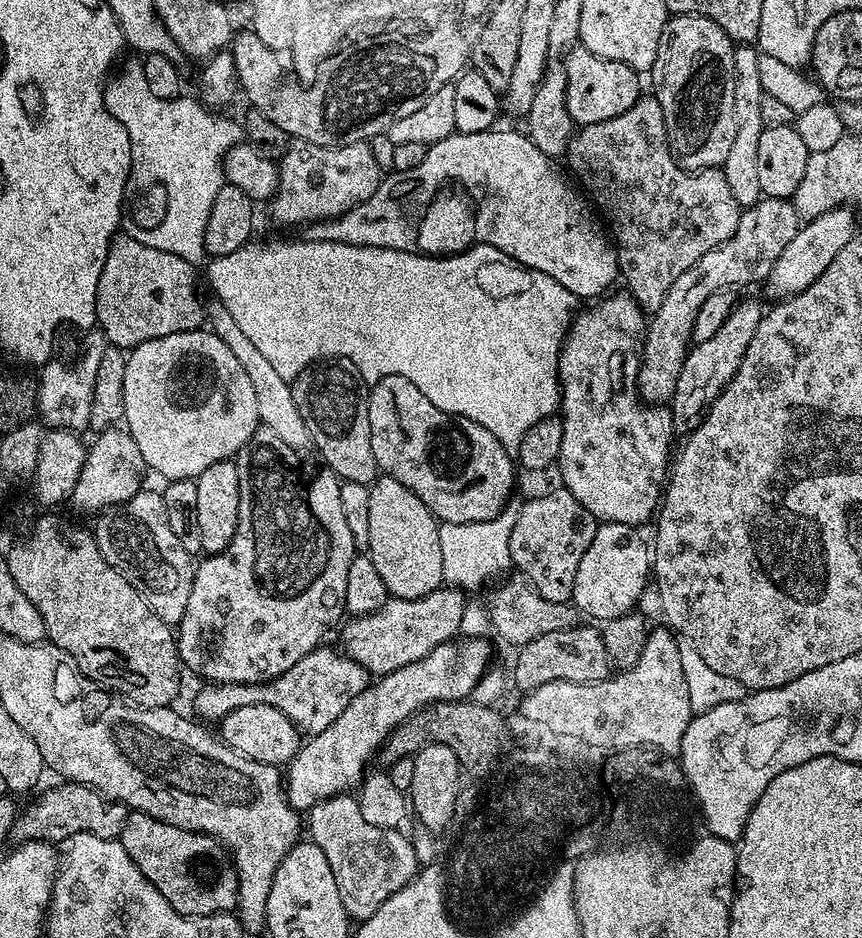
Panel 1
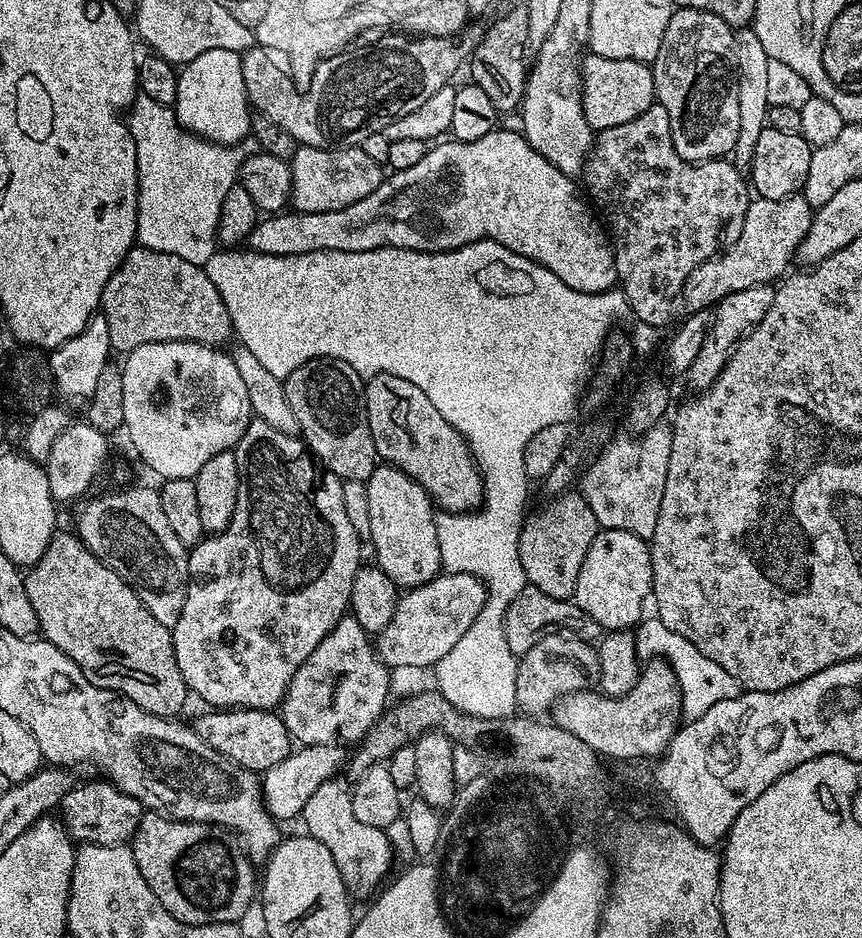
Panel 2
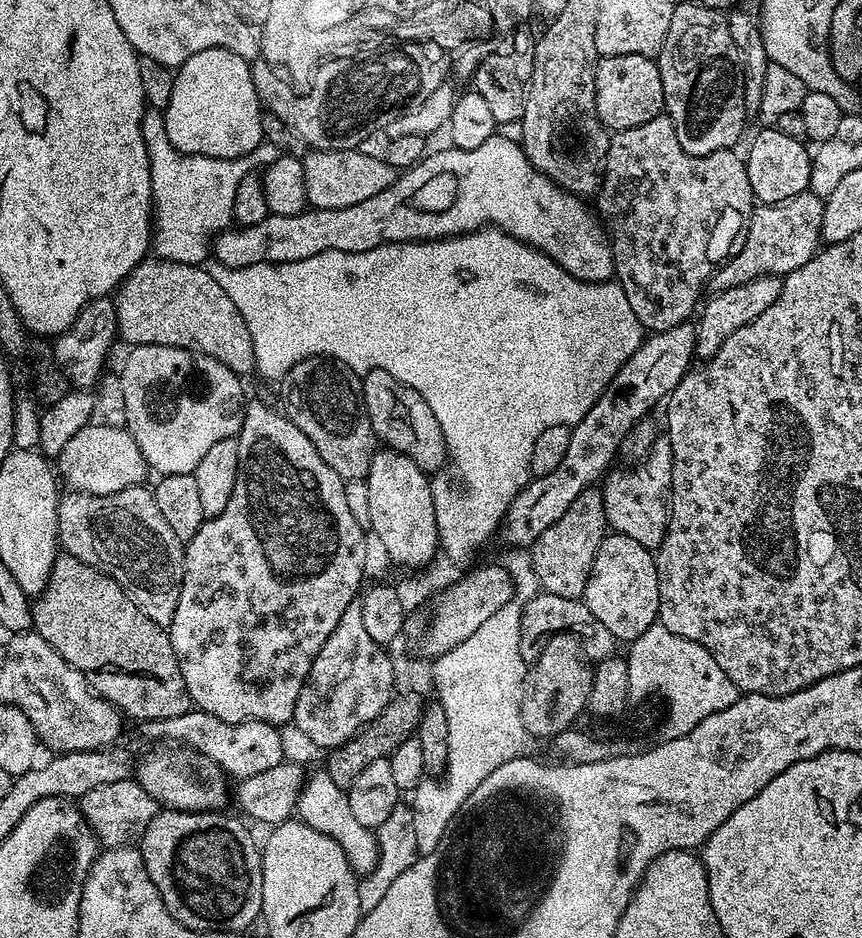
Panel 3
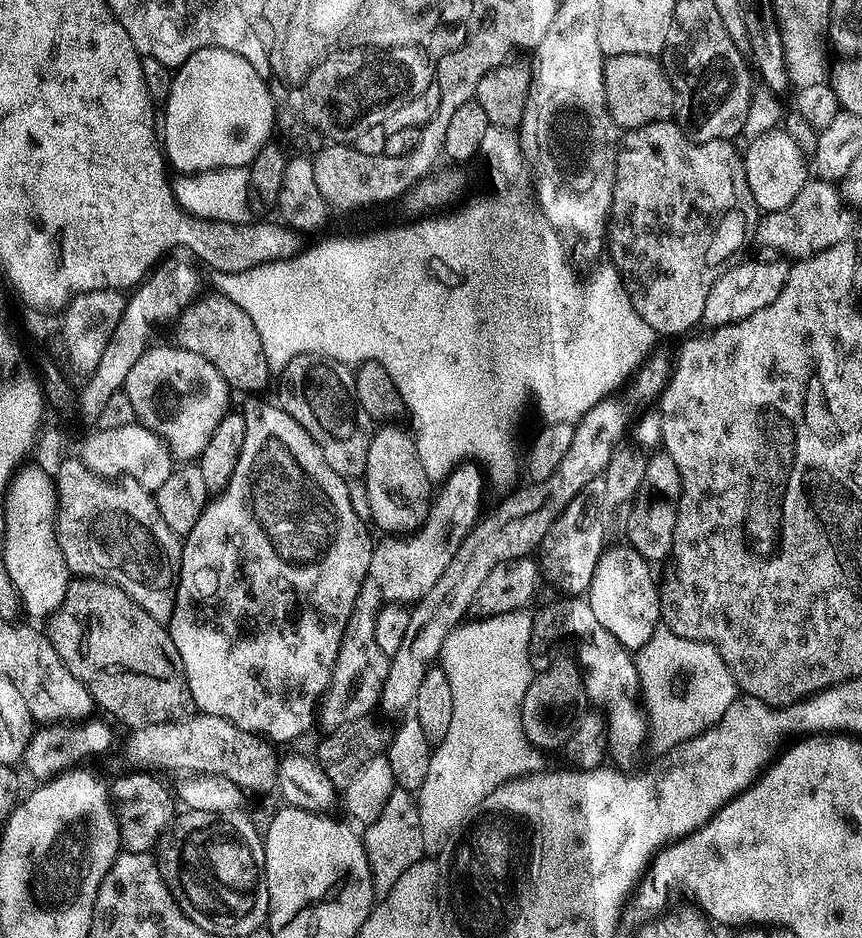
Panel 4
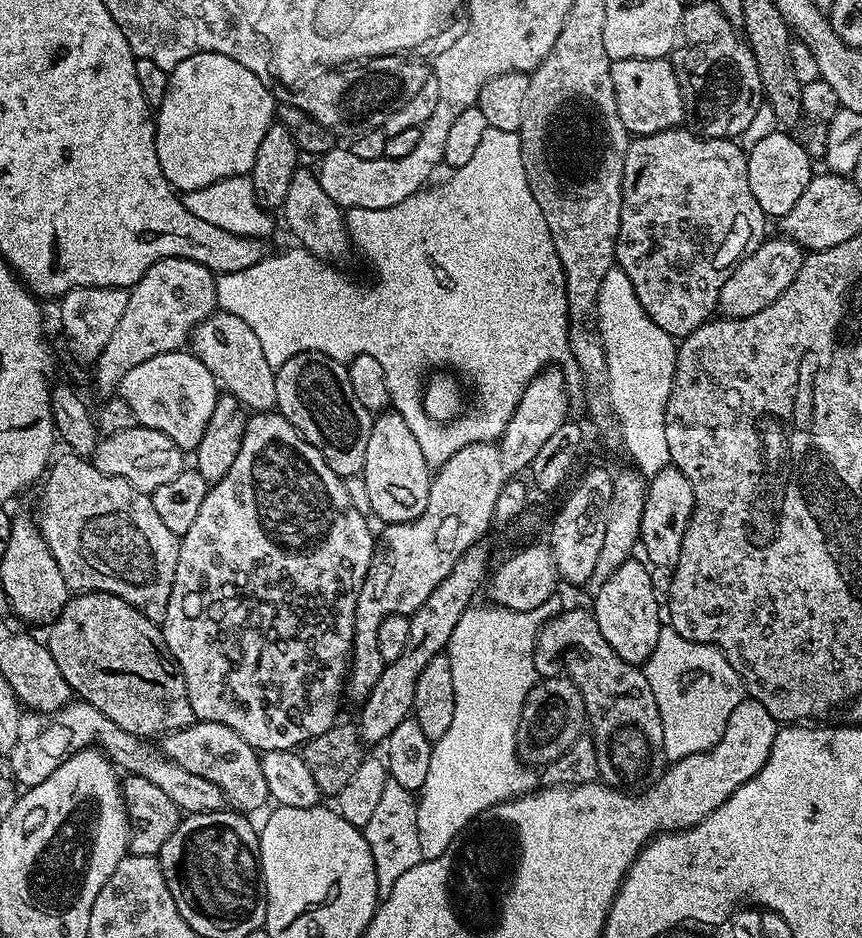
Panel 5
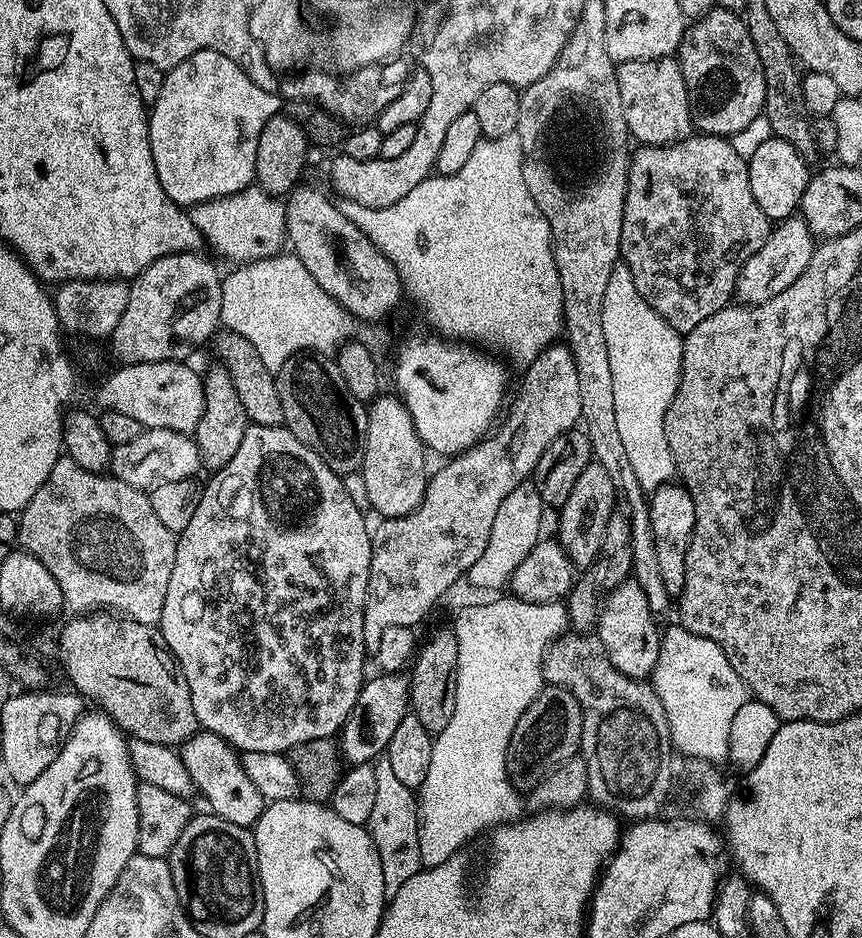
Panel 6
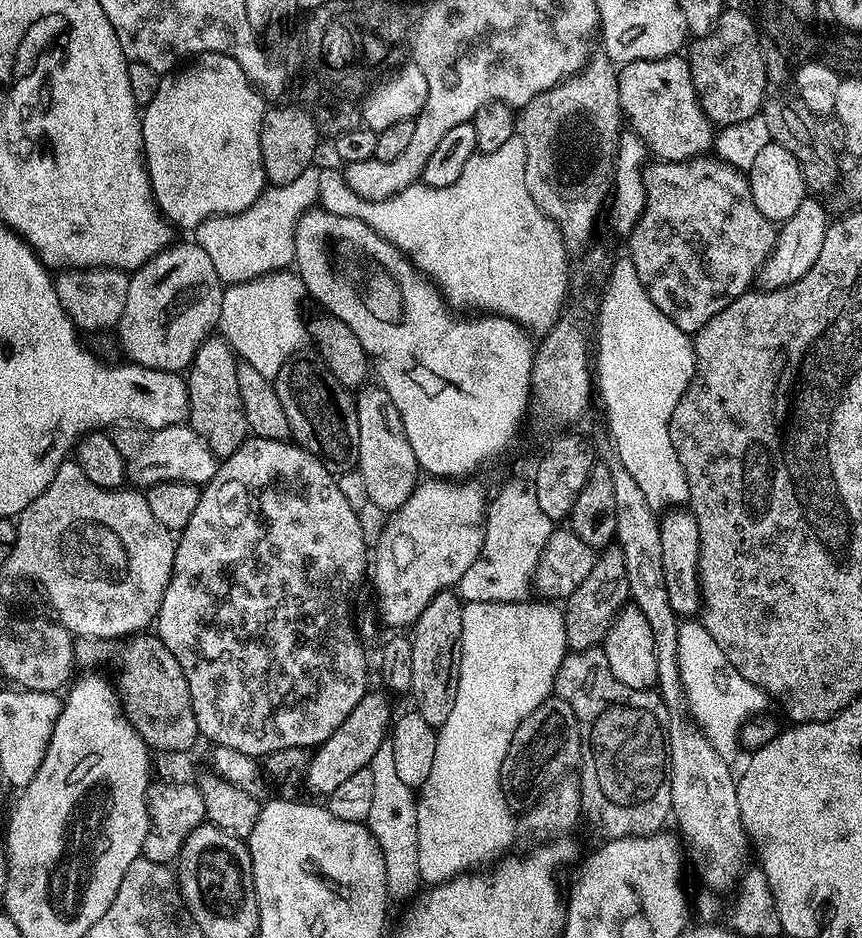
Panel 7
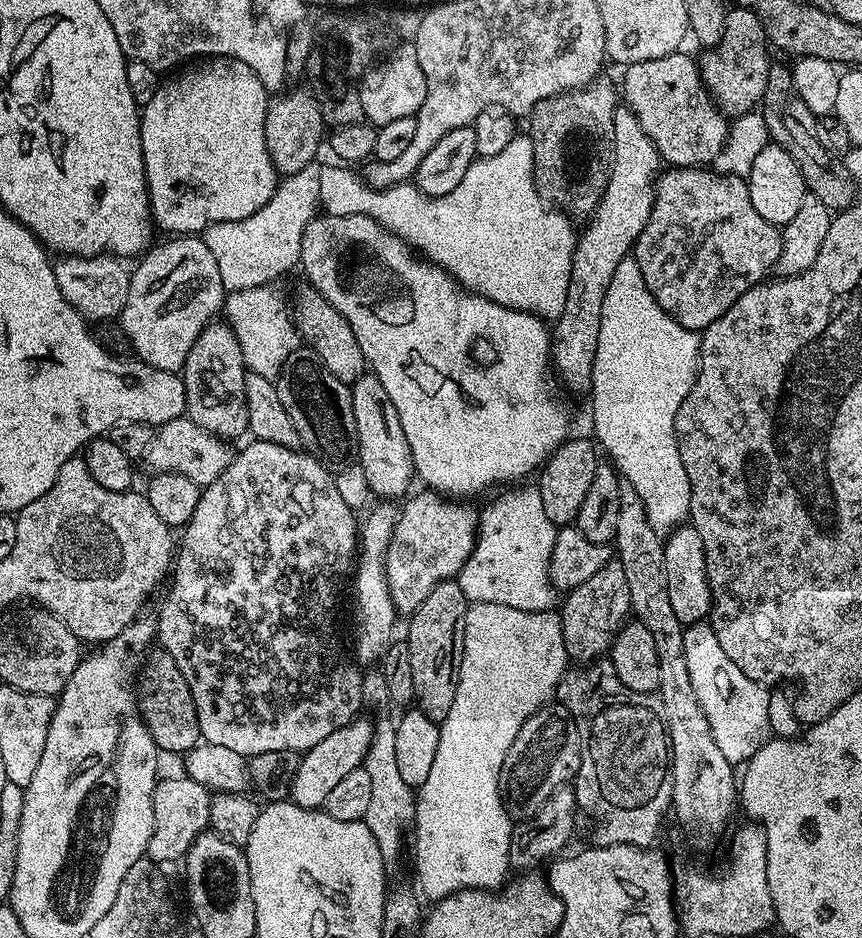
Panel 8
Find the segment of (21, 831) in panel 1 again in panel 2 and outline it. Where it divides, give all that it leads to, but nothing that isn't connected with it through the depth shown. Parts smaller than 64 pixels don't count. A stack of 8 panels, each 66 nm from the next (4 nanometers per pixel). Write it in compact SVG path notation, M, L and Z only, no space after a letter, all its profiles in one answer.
M96 779L100 780L94 781L93 784L77 783L60 799L58 808L59 811L64 811L62 823L68 829L68 835L76 842L102 846L131 841L146 810L140 805L138 798L118 790L107 779Z

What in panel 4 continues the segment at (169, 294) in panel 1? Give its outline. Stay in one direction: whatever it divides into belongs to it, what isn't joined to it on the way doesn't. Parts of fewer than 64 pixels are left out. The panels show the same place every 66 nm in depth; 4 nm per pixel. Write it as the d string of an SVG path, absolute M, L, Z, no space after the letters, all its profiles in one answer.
M219 294L201 295L195 302L188 304L175 321L175 347L190 350L190 354L202 354L206 362L210 362L222 374L229 389L244 394L260 394L268 384L270 373L266 354L262 350L262 338L258 338L258 330L254 330L254 322L250 322L250 314L242 310L242 306L234 306L230 298Z

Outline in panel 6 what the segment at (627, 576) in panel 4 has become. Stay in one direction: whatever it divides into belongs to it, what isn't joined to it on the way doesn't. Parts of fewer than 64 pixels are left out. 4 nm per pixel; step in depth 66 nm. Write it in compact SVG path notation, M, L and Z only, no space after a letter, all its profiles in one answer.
M634 578L621 582L604 599L598 621L600 641L613 666L632 680L643 681L651 677L658 662L662 632L659 627L656 629L656 620L650 610L650 602L646 602L646 594L642 594L642 586L638 586Z

